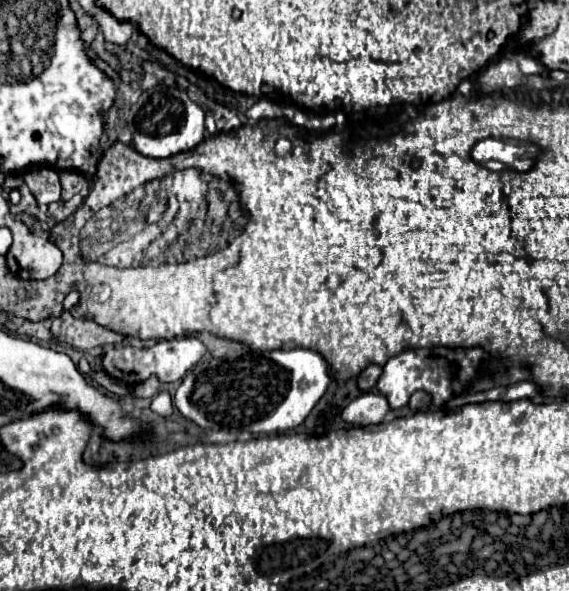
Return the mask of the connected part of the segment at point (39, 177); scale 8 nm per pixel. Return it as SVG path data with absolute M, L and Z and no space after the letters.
M49 164L33 166L23 174L23 180L39 204L51 204L61 200L59 172L55 172L55 168L51 168Z

